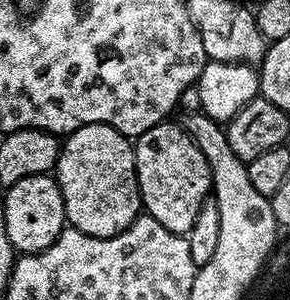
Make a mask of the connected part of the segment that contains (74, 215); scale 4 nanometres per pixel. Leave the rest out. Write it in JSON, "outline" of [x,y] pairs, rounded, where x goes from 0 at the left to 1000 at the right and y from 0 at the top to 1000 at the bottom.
{"outline":[[[286,417],[210,480],[190,593],[210,623],[234,753],[314,790],[397,790],[490,713],[486,633],[472,613],[462,480],[393,423]]]}

